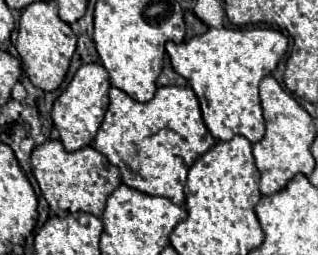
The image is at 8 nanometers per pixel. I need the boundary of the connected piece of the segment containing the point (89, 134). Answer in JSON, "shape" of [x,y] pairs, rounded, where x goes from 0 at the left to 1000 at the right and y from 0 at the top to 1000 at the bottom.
{"shape":[[[280,247],[242,271],[211,349],[167,404],[167,427],[160,427],[167,490],[186,514],[192,553],[211,592],[242,592],[292,561],[299,522],[343,420],[343,349],[349,349],[349,318],[343,318],[343,286],[330,278],[330,263],[311,247]]]}

